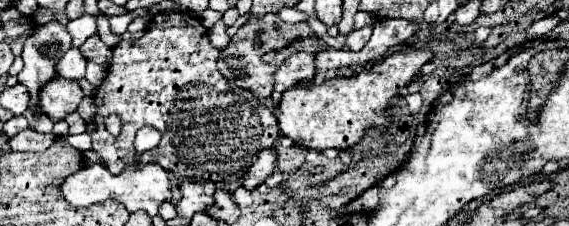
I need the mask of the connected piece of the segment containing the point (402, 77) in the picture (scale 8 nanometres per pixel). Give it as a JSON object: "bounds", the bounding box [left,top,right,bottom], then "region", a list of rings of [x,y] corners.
{"bounds":[278,50,430,150],"region":[[[406,50],[380,60],[370,70],[352,78],[332,78],[322,84],[294,86],[282,96],[278,106],[278,126],[284,136],[308,150],[348,150],[364,138],[368,128],[384,128],[382,114],[392,106],[392,98],[400,96],[400,90],[408,86],[430,60],[430,50]]]}

